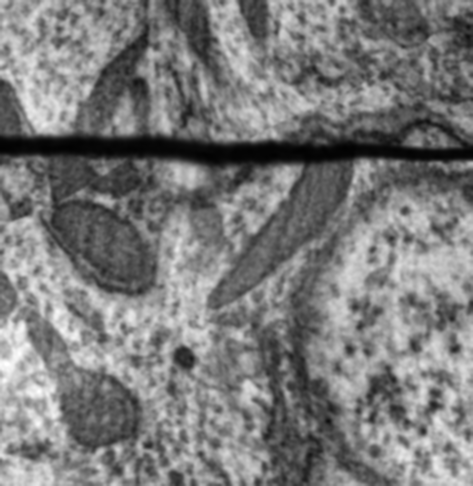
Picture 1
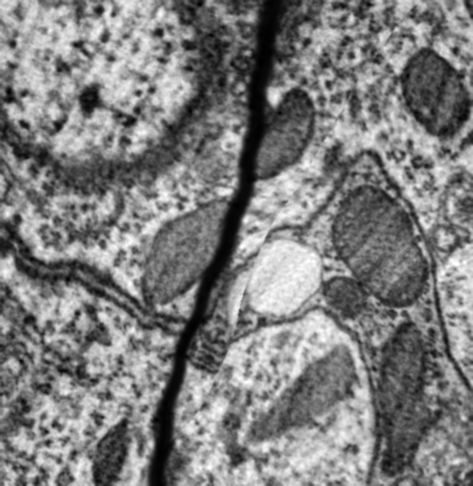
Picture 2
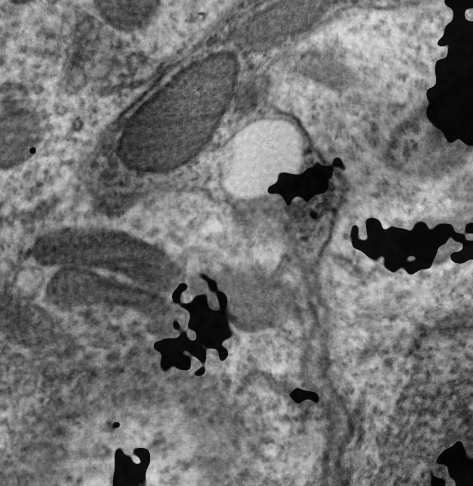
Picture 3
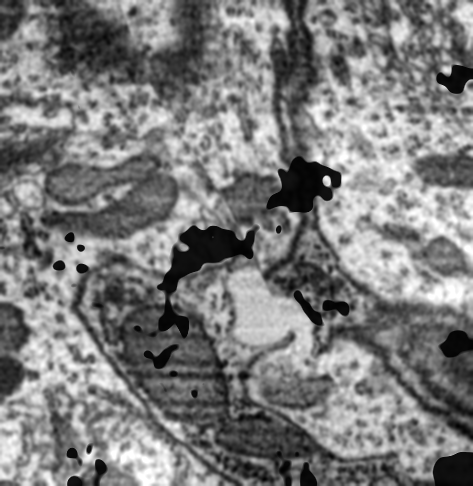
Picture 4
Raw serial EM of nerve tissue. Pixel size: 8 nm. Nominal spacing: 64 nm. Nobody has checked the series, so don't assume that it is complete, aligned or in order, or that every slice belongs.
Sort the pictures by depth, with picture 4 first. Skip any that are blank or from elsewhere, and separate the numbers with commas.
4, 3, 2, 1

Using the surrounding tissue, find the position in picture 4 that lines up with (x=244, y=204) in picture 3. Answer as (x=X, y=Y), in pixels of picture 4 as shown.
(x=243, y=264)

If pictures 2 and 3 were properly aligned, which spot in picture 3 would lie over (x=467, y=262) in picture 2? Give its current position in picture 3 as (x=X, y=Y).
(x=163, y=40)

